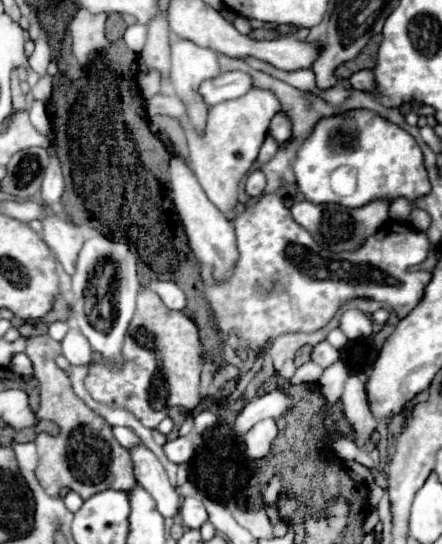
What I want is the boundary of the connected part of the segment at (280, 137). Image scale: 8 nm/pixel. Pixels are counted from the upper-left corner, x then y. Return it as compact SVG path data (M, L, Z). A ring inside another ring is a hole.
M284 111L276 113L274 119L272 119L272 125L270 125L270 131L268 131L268 133L270 133L278 143L286 143L286 141L290 139L290 135L292 135L290 117L288 117Z

